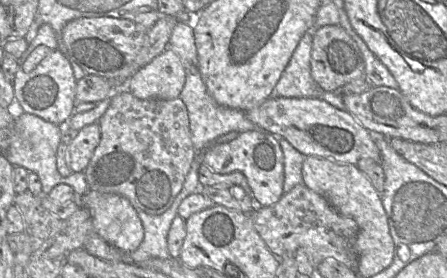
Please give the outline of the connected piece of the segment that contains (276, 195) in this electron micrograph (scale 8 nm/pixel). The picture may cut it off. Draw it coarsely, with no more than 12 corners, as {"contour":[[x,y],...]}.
{"contour":[[263,130],[230,132],[202,151],[242,173],[263,207],[284,195],[284,155]]}

